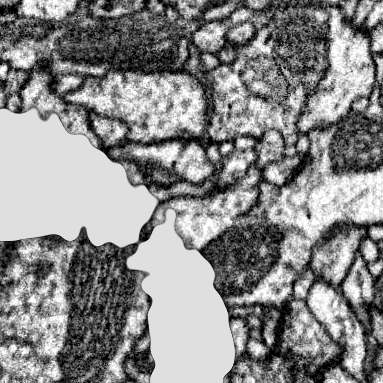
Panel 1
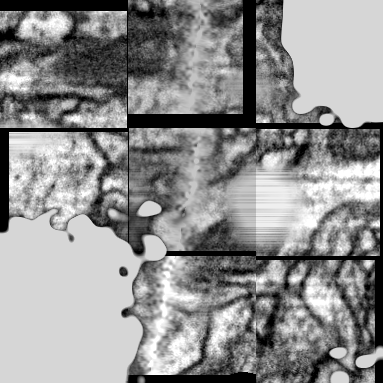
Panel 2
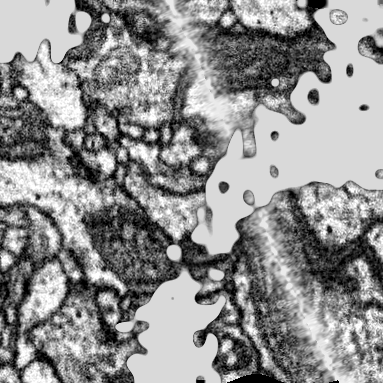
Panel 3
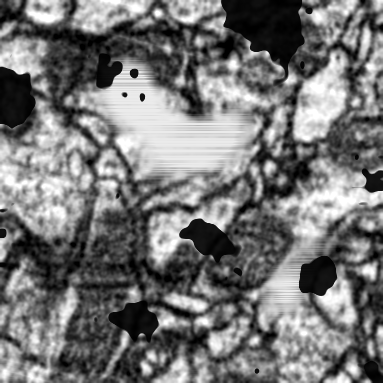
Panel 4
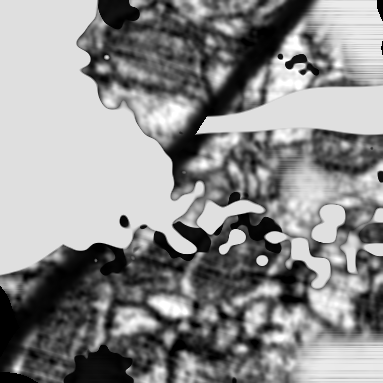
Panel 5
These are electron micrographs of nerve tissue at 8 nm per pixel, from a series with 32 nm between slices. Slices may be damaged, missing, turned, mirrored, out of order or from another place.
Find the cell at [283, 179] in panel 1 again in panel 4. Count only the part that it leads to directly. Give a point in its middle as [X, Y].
[270, 168]

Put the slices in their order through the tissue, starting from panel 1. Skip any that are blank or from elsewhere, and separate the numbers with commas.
1, 2, 3, 4, 5

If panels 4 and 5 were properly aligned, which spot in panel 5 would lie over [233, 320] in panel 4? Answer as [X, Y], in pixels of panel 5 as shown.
[219, 327]

